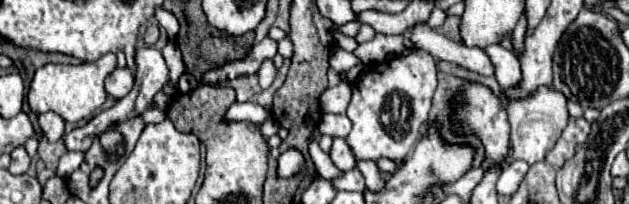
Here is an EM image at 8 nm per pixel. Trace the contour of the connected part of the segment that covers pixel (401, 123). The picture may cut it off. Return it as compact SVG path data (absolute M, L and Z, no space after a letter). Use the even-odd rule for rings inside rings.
M417 50L415 54L409 54L405 58L395 56L385 64L365 68L361 78L353 84L353 98L347 108L347 116L353 122L353 130L345 140L353 150L355 160L389 158L401 164L413 152L421 136L421 128L429 118L435 88L435 60L423 50Z

